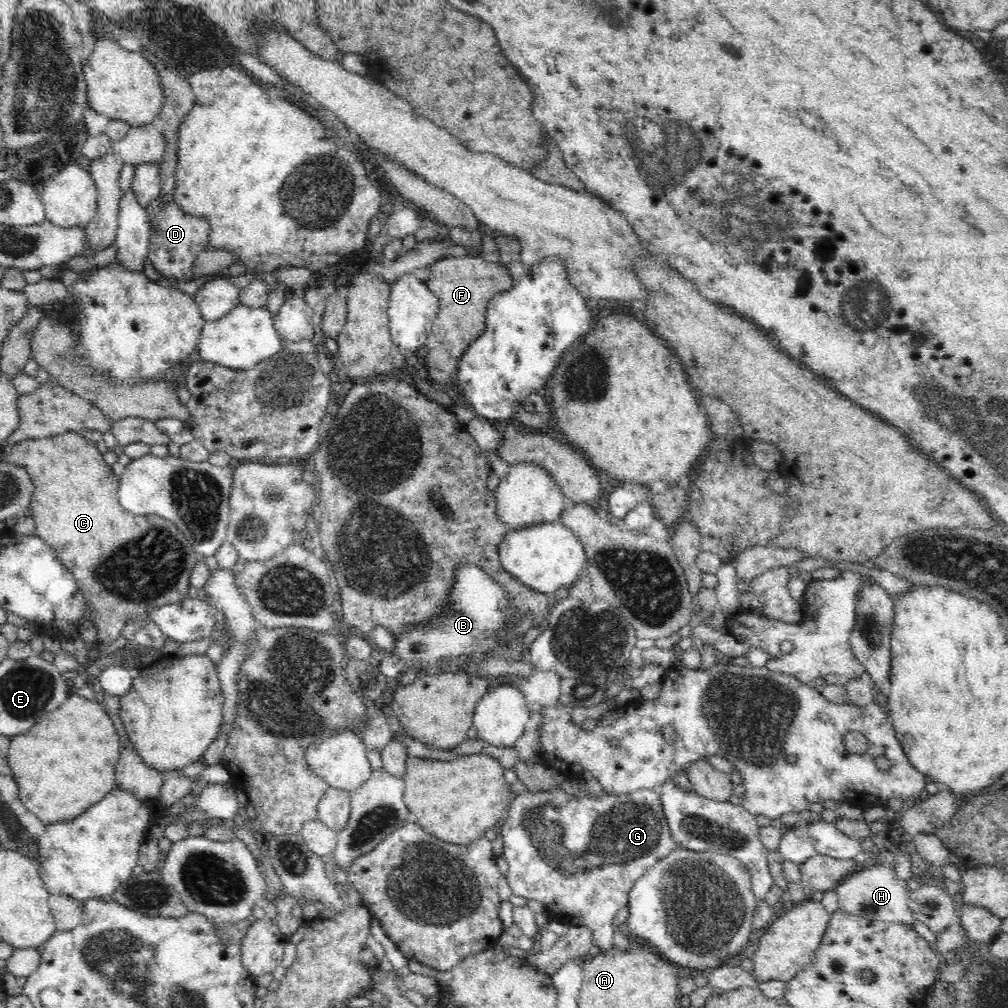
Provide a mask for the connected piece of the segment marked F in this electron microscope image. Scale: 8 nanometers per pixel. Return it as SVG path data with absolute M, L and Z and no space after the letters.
M467 254L462 257L444 256L428 266L430 274L426 280L426 286L438 297L439 310L434 321L432 330L429 332L424 346L417 352L421 362L427 368L429 382L438 382L443 385L443 389L449 386L456 386L458 375L458 362L466 354L468 346L485 331L486 308L496 294L510 290L514 286L515 276L500 262L489 262L484 256L471 256Z

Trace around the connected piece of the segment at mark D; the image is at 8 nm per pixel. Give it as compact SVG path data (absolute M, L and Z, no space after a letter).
M154 198L146 206L148 220L151 226L151 244L149 259L152 266L166 279L176 278L178 281L193 280L193 263L200 252L208 247L210 227L205 218L186 214L176 201L161 202L161 198Z

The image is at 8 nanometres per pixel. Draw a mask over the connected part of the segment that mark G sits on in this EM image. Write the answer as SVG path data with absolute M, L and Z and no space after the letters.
M556 787L547 791L532 792L528 791L520 795L515 795L506 811L506 816L500 823L500 835L503 840L503 855L508 863L507 882L512 890L512 894L523 896L527 900L538 900L545 906L546 913L553 920L576 926L587 926L593 932L594 945L603 952L608 952L614 948L614 920L616 914L627 906L629 901L629 892L635 883L635 880L645 873L646 869L653 868L662 858L677 849L676 841L672 838L667 818L665 817L661 805L661 789L654 787L651 789L635 790L626 794L614 794L604 792L597 798L588 795L583 791L579 797Z

